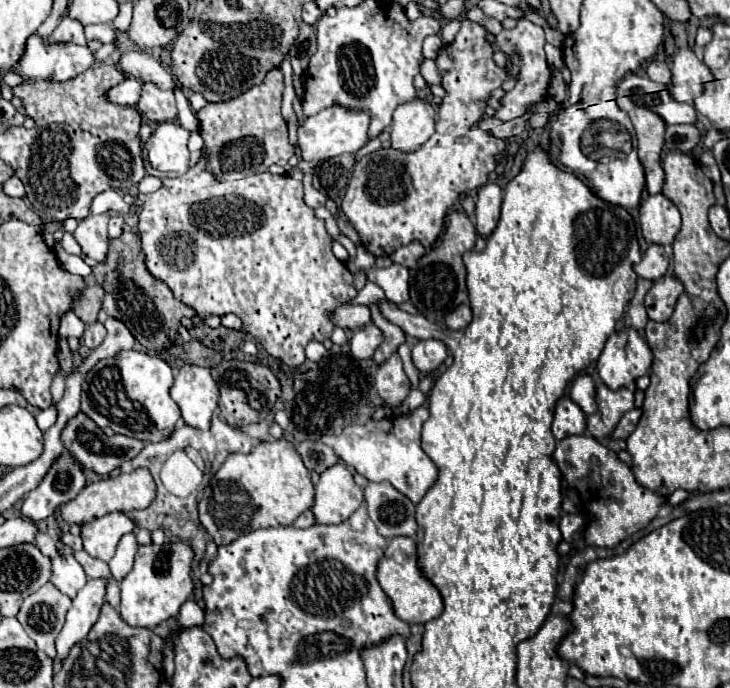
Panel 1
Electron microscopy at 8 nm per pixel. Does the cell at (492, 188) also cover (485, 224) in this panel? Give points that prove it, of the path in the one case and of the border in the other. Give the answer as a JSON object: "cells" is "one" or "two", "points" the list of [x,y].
{"cells":"one","points":[[483,198]]}

